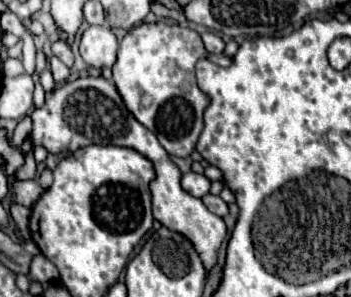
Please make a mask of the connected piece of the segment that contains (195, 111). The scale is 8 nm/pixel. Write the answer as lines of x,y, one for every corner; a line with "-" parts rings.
141,23
123,37
113,65
113,83
127,109
175,157
189,157
203,131
203,111
209,105
209,97
199,89
195,79
195,63
201,58
209,58
221,67
232,63
232,57
207,53
199,33
193,29

